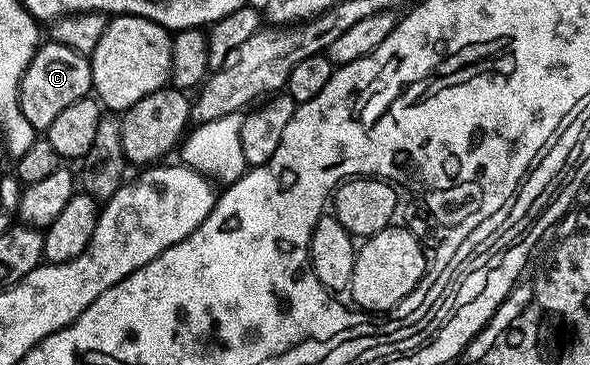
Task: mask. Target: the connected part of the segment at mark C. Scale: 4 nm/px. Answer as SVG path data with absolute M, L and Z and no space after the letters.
M54 42L40 43L35 57L29 62L19 87L19 109L21 114L37 130L46 130L65 110L92 91L91 61L82 52L74 52L69 46Z

